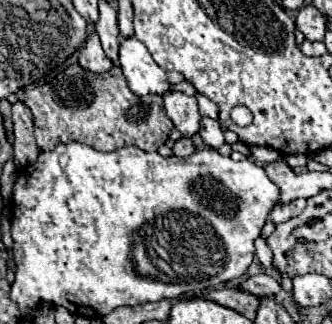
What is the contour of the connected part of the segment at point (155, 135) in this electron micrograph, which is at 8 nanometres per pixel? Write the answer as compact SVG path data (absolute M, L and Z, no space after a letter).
M71 65L61 73L57 83L29 89L23 103L33 113L33 133L41 151L55 149L55 145L69 141L91 145L97 151L115 151L127 145L135 145L143 151L157 151L173 129L163 109L163 97L137 97L131 93L119 67L105 73L91 73L81 65Z

